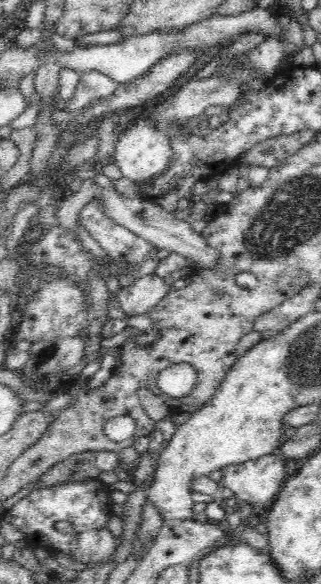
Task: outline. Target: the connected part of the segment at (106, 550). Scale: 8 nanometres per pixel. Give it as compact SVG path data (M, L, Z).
M105 527L80 533L77 537L78 548L70 557L83 564L100 564L108 560L117 547L116 537Z

